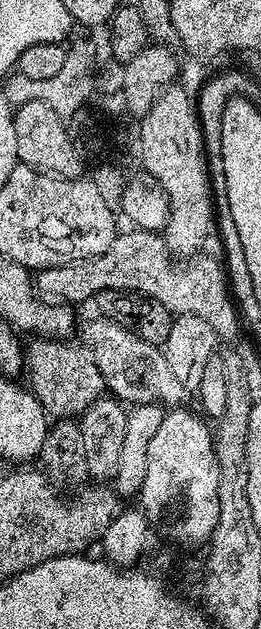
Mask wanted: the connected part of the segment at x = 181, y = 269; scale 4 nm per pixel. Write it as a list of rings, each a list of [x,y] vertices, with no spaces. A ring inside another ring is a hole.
[[[144,231],[118,232],[111,247],[103,255],[91,259],[75,259],[66,265],[38,269],[35,273],[36,291],[50,302],[76,303],[92,302],[99,291],[127,291],[139,293],[153,301],[163,303],[167,311],[178,317],[195,315],[203,323],[211,323],[218,338],[233,343],[237,332],[243,329],[238,308],[231,296],[226,270],[222,262],[206,255],[197,255],[184,263],[178,263],[165,245],[161,233]]]

